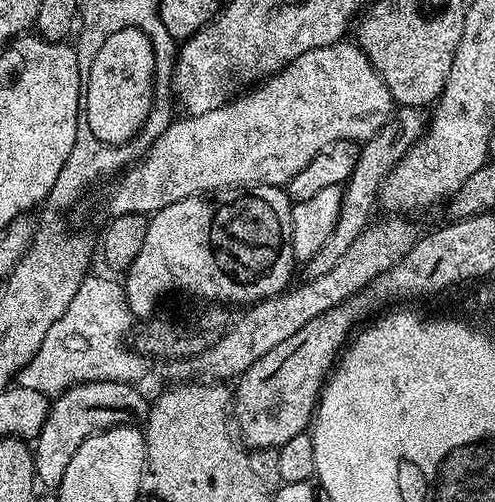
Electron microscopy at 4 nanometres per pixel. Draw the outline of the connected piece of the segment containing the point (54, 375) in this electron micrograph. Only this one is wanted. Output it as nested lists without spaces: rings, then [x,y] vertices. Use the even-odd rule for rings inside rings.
[[[90,273],[79,285],[75,301],[67,305],[67,313],[51,325],[43,345],[29,364],[21,370],[20,386],[56,397],[69,387],[95,381],[119,381],[136,384],[145,375],[147,359],[137,351],[125,348],[125,338],[134,330],[135,317],[125,300],[125,288],[113,279]]]

